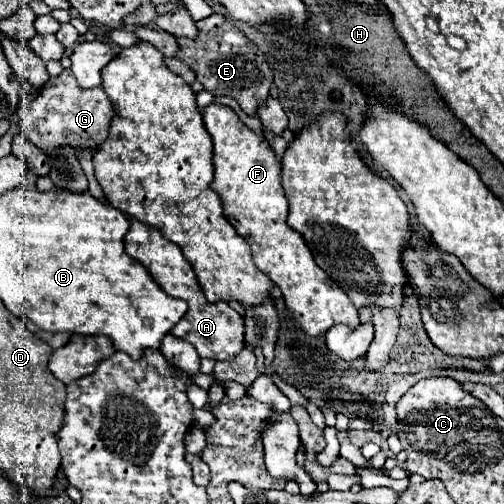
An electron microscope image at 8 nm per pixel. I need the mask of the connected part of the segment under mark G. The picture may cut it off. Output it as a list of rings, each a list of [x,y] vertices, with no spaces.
[[[64,69],[58,77],[50,77],[42,87],[40,95],[28,103],[28,113],[22,117],[22,133],[40,147],[46,155],[56,155],[60,147],[72,145],[76,157],[82,155],[84,149],[98,151],[108,137],[108,127],[114,117],[114,107],[110,97],[102,91],[102,87],[84,89],[76,83],[76,77],[70,69]]]

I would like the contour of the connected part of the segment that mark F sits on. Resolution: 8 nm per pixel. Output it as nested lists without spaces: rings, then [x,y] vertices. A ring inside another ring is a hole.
[[[210,103],[202,111],[204,125],[214,141],[214,181],[212,191],[218,193],[224,217],[242,235],[254,253],[254,263],[266,273],[284,293],[286,305],[294,319],[308,335],[324,335],[330,327],[344,323],[350,327],[360,325],[358,309],[328,275],[316,265],[308,245],[298,231],[286,225],[288,201],[280,185],[280,159],[274,155],[268,141],[248,129],[238,115],[224,105]]]

